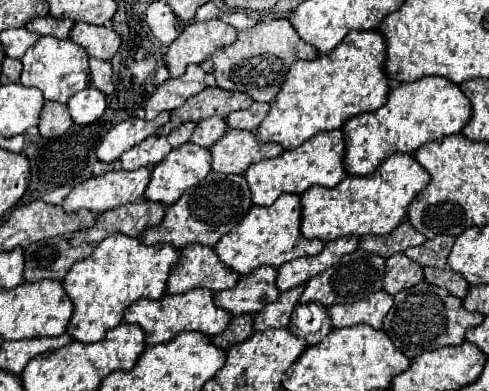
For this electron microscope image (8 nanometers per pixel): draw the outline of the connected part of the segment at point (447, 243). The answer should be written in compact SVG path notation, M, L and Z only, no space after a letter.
M439 235L433 241L425 241L423 245L407 249L405 255L409 259L413 259L415 263L419 263L421 267L429 265L429 267L443 269L447 265L447 257L449 257L449 251L453 247L453 241L455 239L451 235Z

